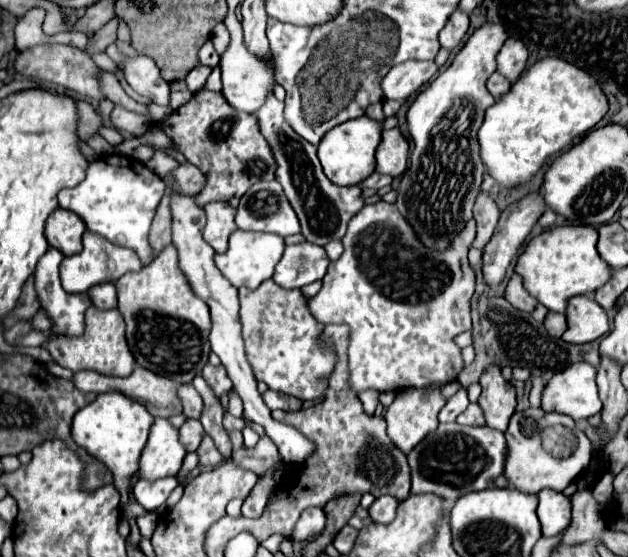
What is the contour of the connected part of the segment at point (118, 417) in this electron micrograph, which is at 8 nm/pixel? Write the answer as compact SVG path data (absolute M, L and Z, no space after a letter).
M102 393L96 397L96 401L82 407L74 415L72 439L78 447L86 449L88 455L102 461L108 467L108 471L114 477L114 485L120 491L121 511L129 500L128 477L132 477L138 469L138 459L148 441L148 431L152 427L152 421L154 417L148 413L148 409L142 403L132 401L122 393Z

